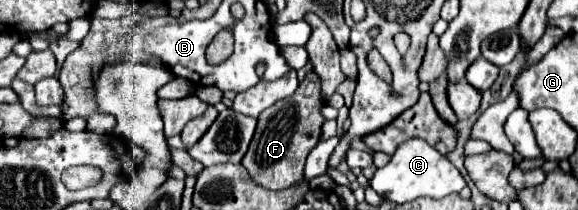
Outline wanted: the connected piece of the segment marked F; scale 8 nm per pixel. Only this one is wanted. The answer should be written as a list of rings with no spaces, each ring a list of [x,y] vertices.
[[[309,72],[291,98],[273,104],[259,116],[255,136],[241,164],[247,168],[251,180],[261,188],[283,190],[301,180],[305,158],[317,146],[323,124],[323,116],[319,112],[319,108],[323,106],[319,86],[321,84],[317,84],[317,76]]]

